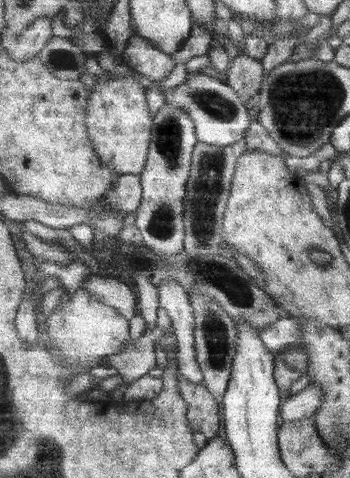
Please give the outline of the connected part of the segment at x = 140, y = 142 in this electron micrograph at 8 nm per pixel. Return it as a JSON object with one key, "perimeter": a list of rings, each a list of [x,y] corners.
{"perimeter":[[[114,74],[110,79],[99,77],[90,90],[86,124],[95,152],[105,167],[121,174],[142,175],[147,167],[154,132],[154,117],[146,97],[147,88],[130,75]]]}

